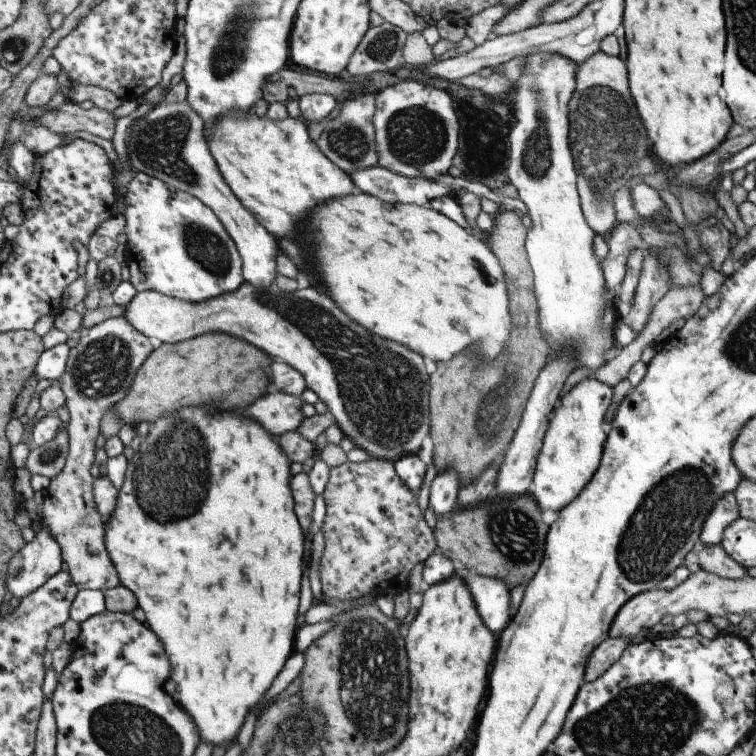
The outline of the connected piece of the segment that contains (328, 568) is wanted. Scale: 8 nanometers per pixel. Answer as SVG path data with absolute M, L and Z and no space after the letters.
M371 458L358 463L346 461L330 468L322 496L326 503L326 514L320 528L324 546L318 571L320 590L327 598L347 602L365 594L375 596L388 593L395 596L406 590L411 568L421 564L437 550L433 529L425 523L415 496L401 482L391 461Z

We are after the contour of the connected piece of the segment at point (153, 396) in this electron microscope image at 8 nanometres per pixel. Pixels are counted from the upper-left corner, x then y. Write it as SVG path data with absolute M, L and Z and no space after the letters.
M214 332L175 344L155 344L137 369L127 394L110 410L117 414L121 425L155 422L155 418L161 418L171 410L183 406L207 406L207 402L211 402L211 406L223 406L223 410L239 412L268 391L268 366L273 361L271 356L241 338Z

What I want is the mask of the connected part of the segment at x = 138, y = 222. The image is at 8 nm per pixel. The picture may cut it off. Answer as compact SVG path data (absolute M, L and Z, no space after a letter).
M134 173L120 196L118 213L124 218L124 262L129 272L129 284L136 292L157 291L185 302L205 302L219 294L233 292L244 282L241 260L231 237L213 211L198 198L167 186L161 180Z

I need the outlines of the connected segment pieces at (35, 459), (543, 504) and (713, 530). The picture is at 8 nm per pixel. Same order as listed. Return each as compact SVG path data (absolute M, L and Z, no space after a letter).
M63 428L63 430L57 430L55 436L45 444L41 444L41 446L31 445L23 468L30 475L53 478L63 468L67 451L67 430Z
M585 378L556 402L542 438L529 489L529 495L541 512L557 512L567 506L597 470L605 440L605 432L601 426L605 410L611 402L611 395L610 386L597 381L596 378Z
M727 492L712 502L711 510L700 527L698 540L706 546L713 546L721 542L723 530L739 517L737 504L733 493Z

